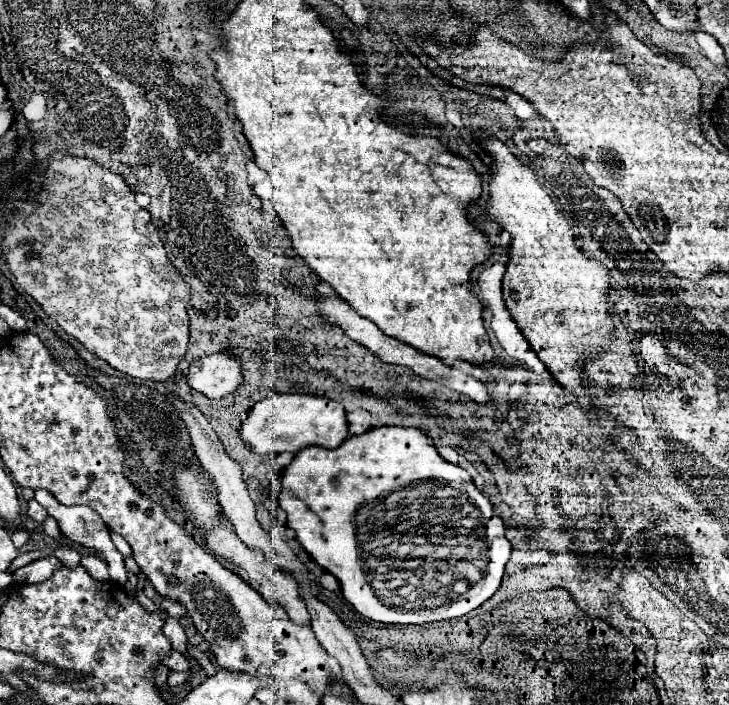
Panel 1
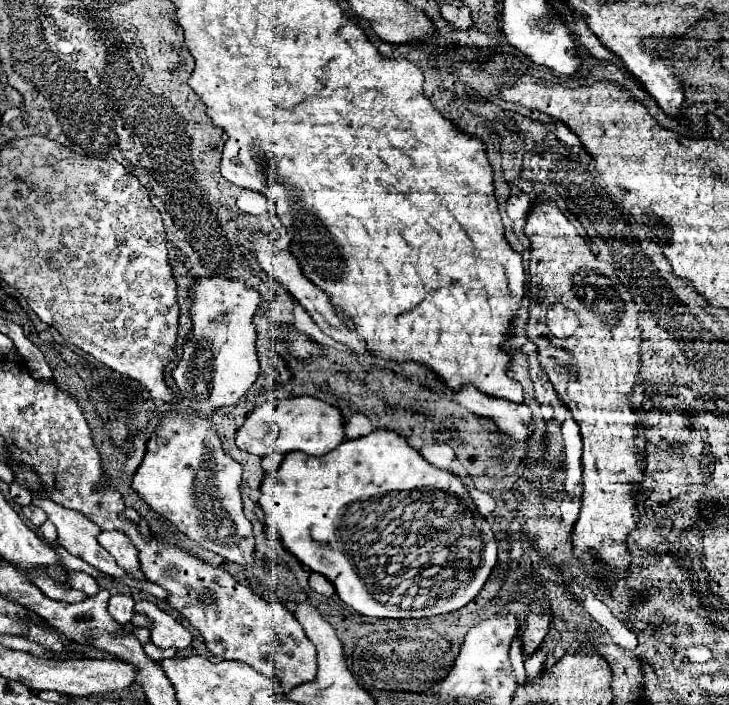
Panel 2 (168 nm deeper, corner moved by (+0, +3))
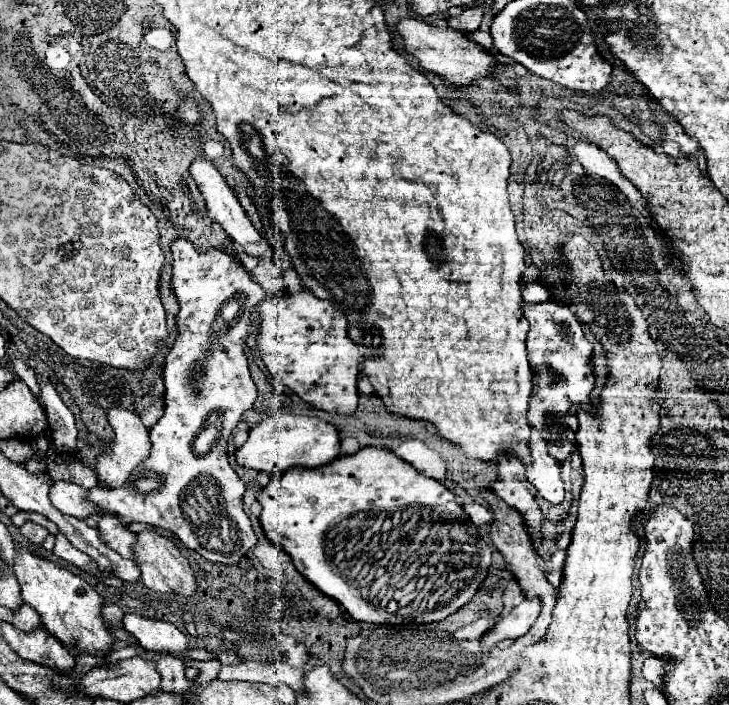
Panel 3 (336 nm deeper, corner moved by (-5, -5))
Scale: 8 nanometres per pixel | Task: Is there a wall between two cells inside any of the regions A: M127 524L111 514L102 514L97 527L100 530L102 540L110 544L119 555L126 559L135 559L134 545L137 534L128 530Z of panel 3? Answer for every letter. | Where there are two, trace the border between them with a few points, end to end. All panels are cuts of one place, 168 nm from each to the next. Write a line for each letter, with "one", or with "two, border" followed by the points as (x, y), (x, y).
A: one

